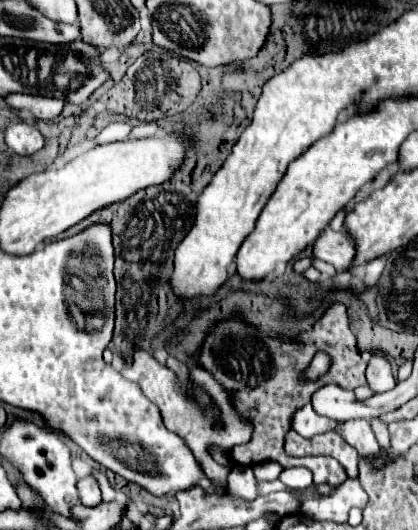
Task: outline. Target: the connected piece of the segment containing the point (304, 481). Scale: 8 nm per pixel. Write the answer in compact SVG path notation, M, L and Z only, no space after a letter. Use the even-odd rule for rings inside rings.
M288 468L282 472L280 480L288 486L288 488L310 488L312 482L312 472L308 468Z

